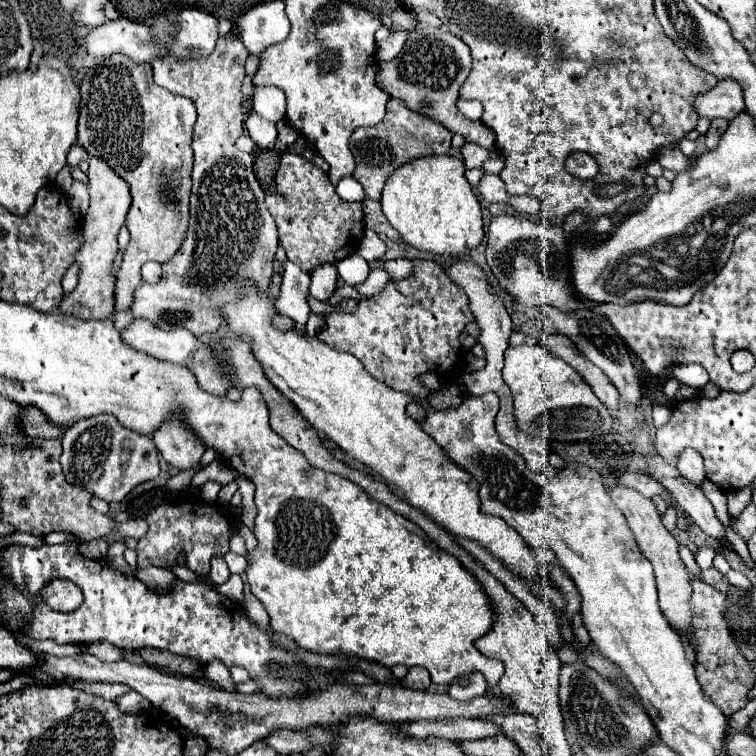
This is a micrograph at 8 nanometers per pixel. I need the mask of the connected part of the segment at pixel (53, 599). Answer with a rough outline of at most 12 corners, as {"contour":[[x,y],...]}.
{"contour":[[52,580],[42,598],[58,612],[82,604],[80,588],[68,580]]}

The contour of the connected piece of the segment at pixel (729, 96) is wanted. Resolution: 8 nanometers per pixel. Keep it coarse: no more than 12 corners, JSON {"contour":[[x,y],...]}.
{"contour":[[718,80],[696,96],[698,116],[732,120],[744,112],[742,88]]}

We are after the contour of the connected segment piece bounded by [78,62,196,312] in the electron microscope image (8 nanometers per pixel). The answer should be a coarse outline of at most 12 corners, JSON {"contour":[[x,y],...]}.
{"contour":[[86,72],[78,142],[132,190],[114,312],[188,230],[192,100]]}

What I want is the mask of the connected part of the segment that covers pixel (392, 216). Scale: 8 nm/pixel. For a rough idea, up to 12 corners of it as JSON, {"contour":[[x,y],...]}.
{"contour":[[454,156],[406,162],[382,214],[438,256],[482,244],[482,208]]}

